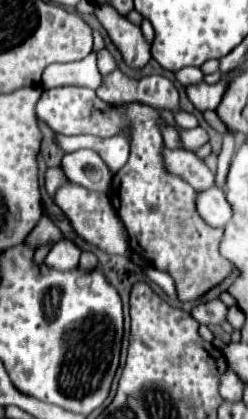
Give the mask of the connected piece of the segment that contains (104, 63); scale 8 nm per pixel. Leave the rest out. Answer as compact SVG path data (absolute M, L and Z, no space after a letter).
M107 49L97 51L97 67L99 67L99 71L101 71L103 75L109 75L109 73L113 73L113 71L117 69L115 59L111 57L111 53L109 53Z

